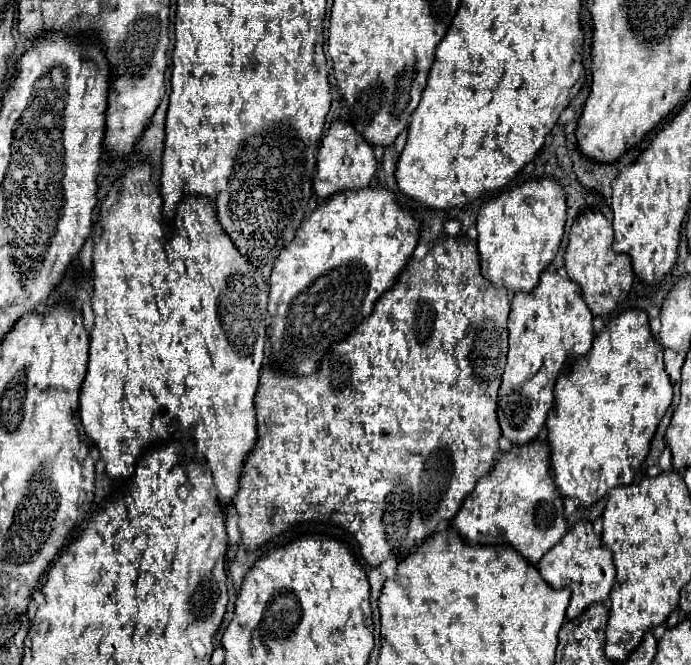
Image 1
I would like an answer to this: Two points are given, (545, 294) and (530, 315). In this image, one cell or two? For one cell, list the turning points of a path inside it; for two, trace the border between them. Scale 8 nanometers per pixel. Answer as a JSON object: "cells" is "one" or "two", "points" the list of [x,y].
{"cells":"one","points":[[528,311]]}

